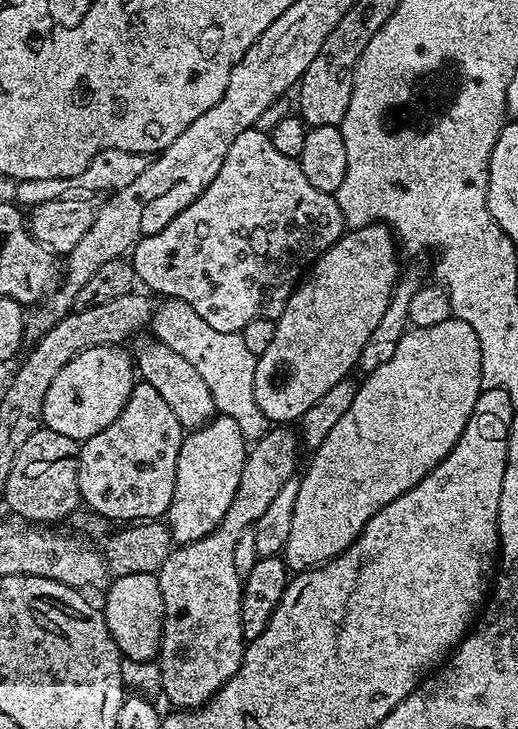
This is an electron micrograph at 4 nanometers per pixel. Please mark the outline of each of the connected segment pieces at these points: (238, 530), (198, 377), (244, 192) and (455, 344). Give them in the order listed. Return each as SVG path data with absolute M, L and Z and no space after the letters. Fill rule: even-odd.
M288 426L269 427L268 433L255 441L248 449L248 457L242 466L242 479L238 481L238 490L234 494L234 502L230 502L230 510L226 510L226 518L206 538L198 538L198 542L181 544L173 547L172 553L162 562L160 571L156 573L158 586L162 590L164 603L164 633L160 639L158 663L161 670L161 693L163 698L172 703L176 710L191 710L207 704L212 697L234 678L238 666L244 657L246 641L242 634L242 602L240 589L242 577L234 570L234 549L238 547L238 538L246 534L246 530L255 528L266 514L270 502L297 475L296 463L302 453L302 441L295 431Z
M155 335L133 336L130 341L130 355L139 379L158 390L158 395L166 401L166 406L170 406L174 418L178 418L178 422L186 430L201 428L217 415L214 394L210 394L206 378L202 378L202 374L198 374L198 370L194 370L194 366L190 366L190 362L186 362L182 354L170 350L170 346L156 339Z
M255 127L238 134L238 138L234 138L234 143L230 146L230 151L226 153L226 162L222 162L222 170L218 170L218 178L214 178L214 182L204 186L197 195L201 196L193 204L186 205L165 228L160 228L157 232L150 233L151 231L149 231L147 234L141 235L140 239L136 241L135 248L130 253L130 259L136 271L136 279L149 293L157 292L160 298L181 300L190 304L198 314L198 318L210 322L210 326L214 326L214 330L222 330L223 332L241 333L243 328L254 319L275 321L279 318L286 306L286 302L295 292L296 285L301 283L302 277L309 271L310 266L320 259L320 256L327 248L333 248L346 231L342 210L338 206L335 195L310 186L306 174L302 174L299 163L286 158L286 154L280 153L279 150L274 150L271 135L267 131L260 131L259 127Z
M455 318L438 322L438 326L412 328L405 332L402 342L398 342L393 356L363 378L365 380L359 381L354 394L354 402L350 402L350 410L346 410L334 430L326 434L326 442L314 449L308 469L299 477L294 527L282 553L284 563L293 573L319 568L345 552L382 506L418 486L418 482L454 450L482 391L484 371L480 339L465 320Z

